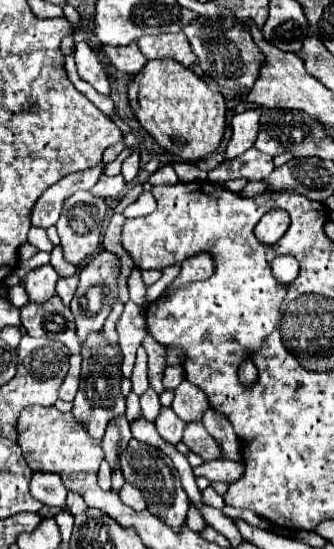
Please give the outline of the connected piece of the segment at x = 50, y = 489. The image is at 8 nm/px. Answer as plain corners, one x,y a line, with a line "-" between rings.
43,470
33,472
33,478
31,478
31,494
41,504
57,506
57,508
65,510
67,488
63,486
61,478
57,478
57,474
53,474
53,472
43,472

